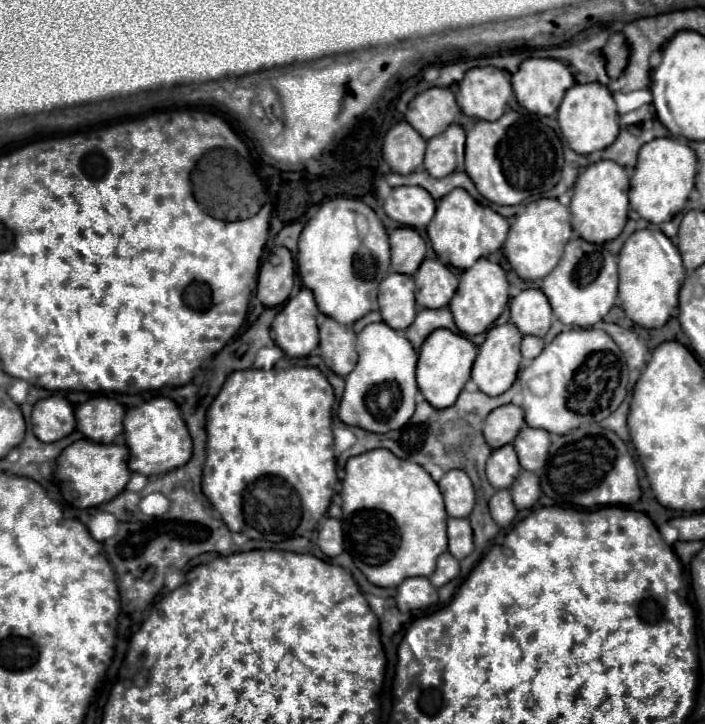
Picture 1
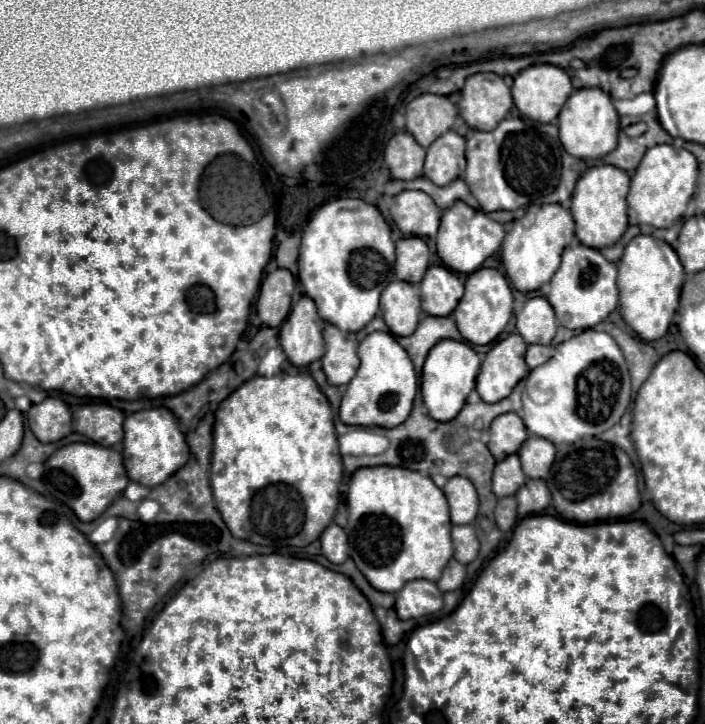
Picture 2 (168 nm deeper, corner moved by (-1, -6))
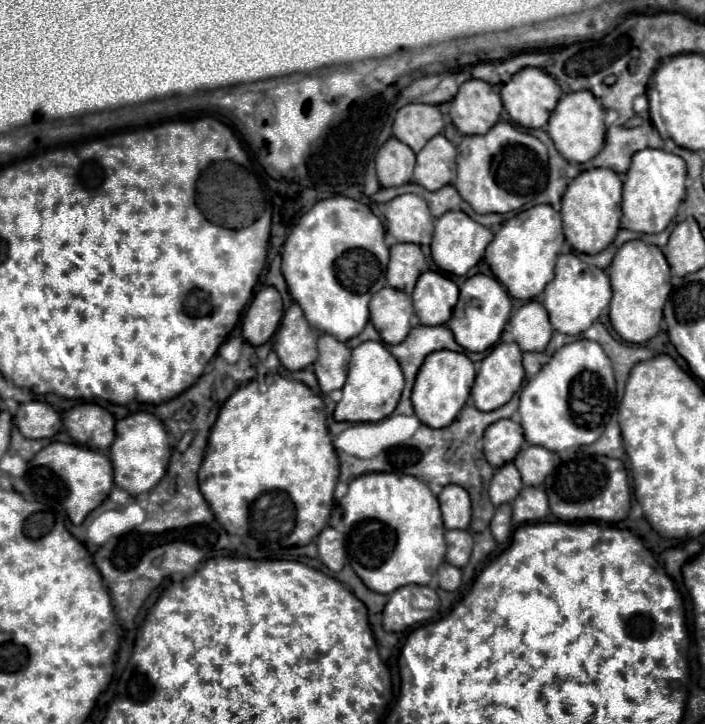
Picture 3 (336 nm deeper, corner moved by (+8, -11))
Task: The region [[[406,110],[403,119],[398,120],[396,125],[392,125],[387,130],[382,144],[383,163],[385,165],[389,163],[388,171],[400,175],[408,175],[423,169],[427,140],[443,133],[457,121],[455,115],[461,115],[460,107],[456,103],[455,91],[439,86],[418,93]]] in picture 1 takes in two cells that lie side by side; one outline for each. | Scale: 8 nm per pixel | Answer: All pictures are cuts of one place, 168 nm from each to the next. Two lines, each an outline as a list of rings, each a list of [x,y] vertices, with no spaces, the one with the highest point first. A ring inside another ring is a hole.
[[[439,86],[418,93],[406,110],[403,119],[426,140],[443,133],[457,121],[455,115],[461,115],[455,91]]]
[[[400,119],[384,135],[382,160],[388,171],[408,175],[423,169],[427,140],[407,120]]]

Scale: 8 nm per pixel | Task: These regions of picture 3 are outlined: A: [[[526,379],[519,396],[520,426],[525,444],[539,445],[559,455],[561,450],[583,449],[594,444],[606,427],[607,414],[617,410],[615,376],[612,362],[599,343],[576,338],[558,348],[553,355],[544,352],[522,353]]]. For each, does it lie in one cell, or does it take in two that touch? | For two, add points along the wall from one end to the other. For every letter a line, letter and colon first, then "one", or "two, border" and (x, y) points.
A: two, border (550, 355), (549, 359), (536, 373), (527, 376)

